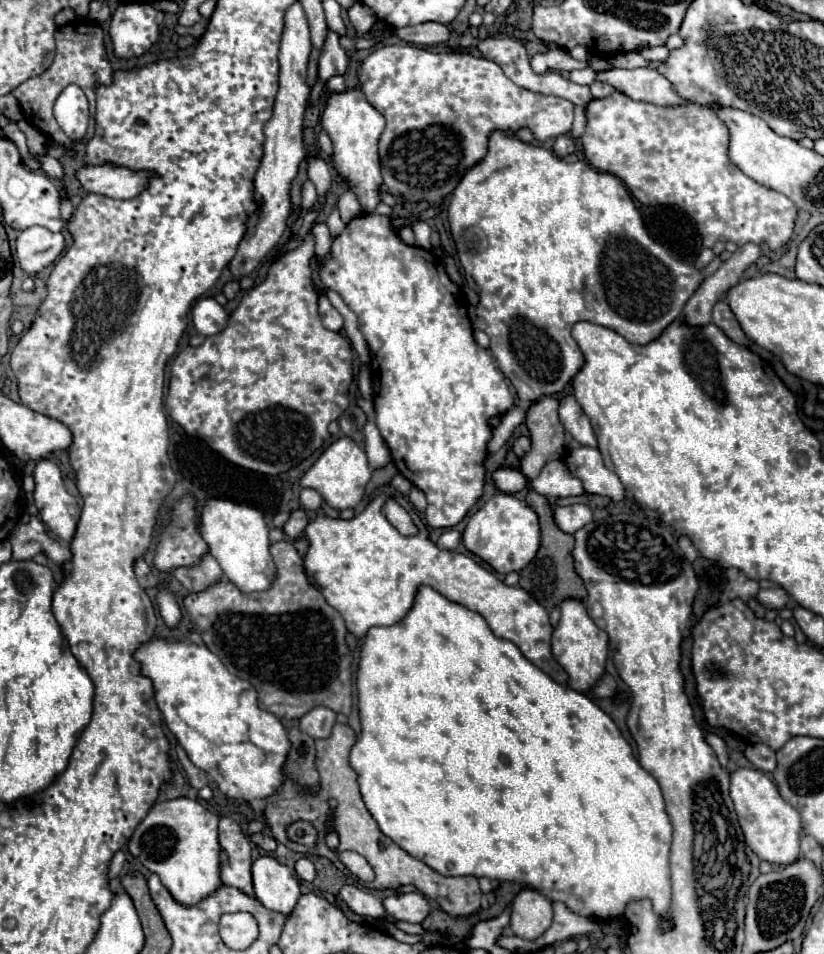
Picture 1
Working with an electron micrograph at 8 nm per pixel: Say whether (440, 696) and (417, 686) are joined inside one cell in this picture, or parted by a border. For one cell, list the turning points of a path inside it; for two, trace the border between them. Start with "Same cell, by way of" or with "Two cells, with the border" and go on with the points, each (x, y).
Same cell, by way of (430, 689)

